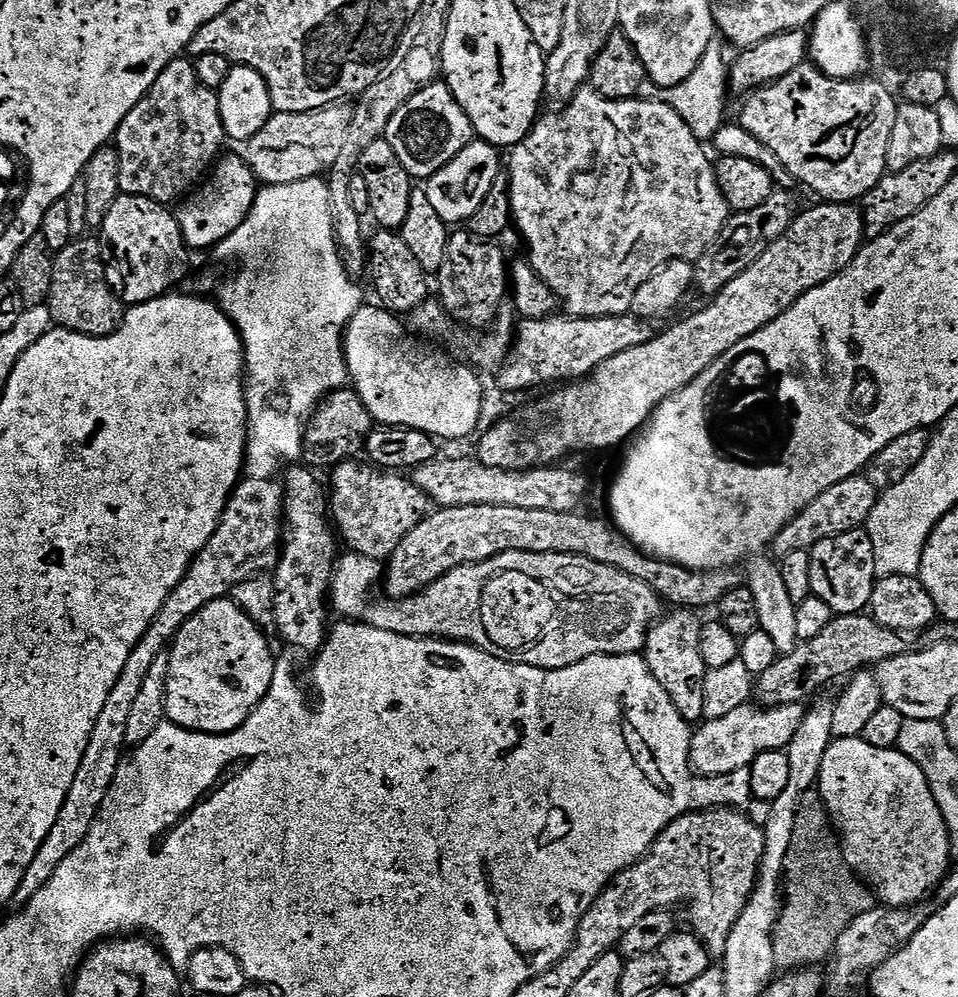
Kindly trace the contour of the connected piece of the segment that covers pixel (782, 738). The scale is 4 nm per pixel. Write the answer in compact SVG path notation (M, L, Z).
M749 702L738 706L738 710L733 710L722 718L704 720L692 733L689 761L693 769L704 776L719 778L731 772L738 772L740 768L747 768L752 764L758 754L787 749L805 711L803 703L783 704L773 708Z

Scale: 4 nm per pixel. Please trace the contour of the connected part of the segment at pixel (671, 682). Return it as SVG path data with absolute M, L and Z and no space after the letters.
M676 610L673 616L665 615L653 624L648 632L648 640L644 643L642 655L648 664L650 674L658 678L662 690L670 694L670 702L674 702L674 710L682 714L689 725L696 726L704 720L704 679L709 668L702 662L702 646L700 645L700 629L702 620L692 610Z

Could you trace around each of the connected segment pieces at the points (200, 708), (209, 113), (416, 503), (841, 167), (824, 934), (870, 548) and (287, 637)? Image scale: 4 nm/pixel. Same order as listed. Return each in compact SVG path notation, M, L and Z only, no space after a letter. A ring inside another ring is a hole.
M231 598L215 600L178 630L168 652L164 715L191 732L233 732L270 690L278 663L272 657L265 629L250 619Z
M177 58L169 62L166 70L158 74L154 86L150 86L138 106L134 106L134 110L130 110L130 114L126 114L126 118L118 126L114 147L120 163L118 182L123 195L145 196L157 200L159 204L171 205L171 200L179 201L187 197L205 179L206 173L221 155L220 147L226 144L219 95L213 89L204 87L197 65L184 59Z
M350 459L335 467L338 474L330 474L330 488L338 488L338 490L330 490L330 500L338 500L338 506L342 506L342 508L350 506L356 512L358 510L372 512L372 522L376 526L368 534L368 544L364 548L364 556L381 562L387 561L388 556L394 554L398 542L402 538L406 538L406 534L410 530L414 530L414 526L418 526L418 522L422 522L428 515L430 511L428 495L413 484L411 479L404 477L403 480L403 475L392 470L390 470L390 480L368 484L366 490L362 494L358 494L358 462ZM370 506L376 506L376 508L370 508Z
M805 62L803 64L798 65L794 70L790 70L790 74L786 74L781 80L774 80L772 81L771 84L751 93L751 95L749 95L747 99L745 99L748 101L745 102L744 109L742 109L740 112L740 117L738 117L738 123L741 128L745 128L745 130L747 130L747 132L750 133L751 136L753 136L754 138L758 138L758 142L762 142L766 147L768 147L772 151L772 153L776 156L776 161L778 161L780 165L783 166L786 169L786 171L789 172L789 174L791 174L793 181L800 183L800 180L801 180L801 182L804 183L805 186L808 187L810 191L817 192L817 194L820 195L817 197L819 197L821 201L831 202L833 204L851 204L853 202L860 202L860 201L863 201L866 193L868 193L872 188L875 188L879 180L881 180L881 178L883 178L883 176L885 176L886 174L886 169L888 167L888 163L886 162L886 146L890 146L890 130L894 130L894 119L890 115L890 108L888 112L887 102L884 100L876 100L880 96L880 92L878 89L868 88L865 90L864 93L861 94L860 100L852 100L851 94L848 93L848 91L850 91L852 87L854 87L853 81L831 80L830 77L825 76L824 73L821 72L820 69L817 68L815 64L811 62Z
M819 791L801 796L794 838L790 838L790 850L784 863L780 915L772 928L772 953L777 969L800 970L815 965L812 963L818 960L826 960L835 949L842 930L877 904L872 889L844 861L844 849L830 827L828 810Z
M867 527L843 532L834 538L822 538L822 542L810 549L812 595L822 598L822 602L826 602L835 615L854 616L863 613L872 603L877 579L874 542L870 542Z
M307 466L289 468L292 469L288 473L285 471L284 480L282 479L284 493L282 520L286 525L282 532L282 555L274 565L275 631L280 632L281 638L294 651L316 654L324 647L330 631L328 624L329 592L332 586L334 565L338 559L337 537L326 515L326 496L325 493L324 496L320 493L320 484L316 481L317 473Z

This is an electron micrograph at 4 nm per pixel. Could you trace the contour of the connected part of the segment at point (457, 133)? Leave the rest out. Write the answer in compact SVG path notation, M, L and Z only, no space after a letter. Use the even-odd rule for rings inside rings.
M433 82L426 85L394 118L390 118L390 126L386 139L390 150L398 156L398 162L413 178L433 176L446 162L450 162L473 139L472 123L462 110L462 106L454 98L447 83Z

